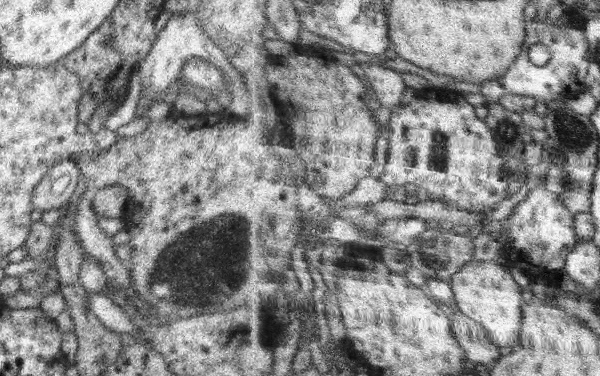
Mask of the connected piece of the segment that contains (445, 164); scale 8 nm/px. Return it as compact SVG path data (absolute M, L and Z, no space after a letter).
M443 89L439 99L414 98L408 106L401 104L392 109L389 132L389 156L385 172L380 178L390 185L390 195L395 188L412 184L429 191L431 199L444 201L471 211L493 211L509 195L508 160L501 156L497 139L493 137L487 120L481 119L475 107L463 98L462 93Z

